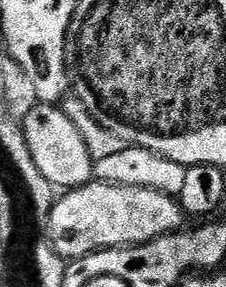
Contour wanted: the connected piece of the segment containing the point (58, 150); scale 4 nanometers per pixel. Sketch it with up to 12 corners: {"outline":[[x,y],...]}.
{"outline":[[58,105],[20,124],[32,163],[58,191],[95,180],[88,143]]}

